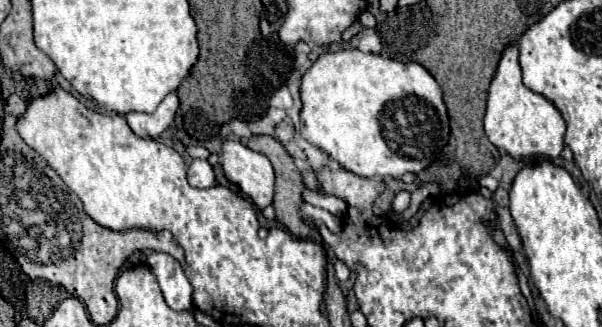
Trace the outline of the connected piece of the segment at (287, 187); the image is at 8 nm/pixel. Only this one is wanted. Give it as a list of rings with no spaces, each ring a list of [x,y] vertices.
[[[270,135],[252,137],[252,139],[248,141],[248,147],[250,147],[252,151],[264,153],[264,155],[270,159],[272,167],[274,167],[274,173],[276,173],[276,189],[274,189],[274,191],[276,191],[276,193],[274,193],[274,203],[272,203],[272,205],[274,205],[274,211],[276,211],[276,221],[282,223],[296,239],[306,239],[306,237],[316,235],[316,233],[308,227],[308,223],[302,219],[302,215],[300,215],[300,203],[302,203],[304,183],[302,183],[300,171],[296,169],[292,157],[288,155],[288,151],[286,151],[274,137],[270,137]]]

